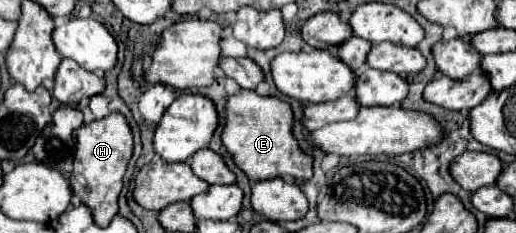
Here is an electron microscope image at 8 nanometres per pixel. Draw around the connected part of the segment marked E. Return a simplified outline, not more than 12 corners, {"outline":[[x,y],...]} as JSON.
{"outline":[[226,97],[220,139],[250,181],[312,177],[290,105]]}

